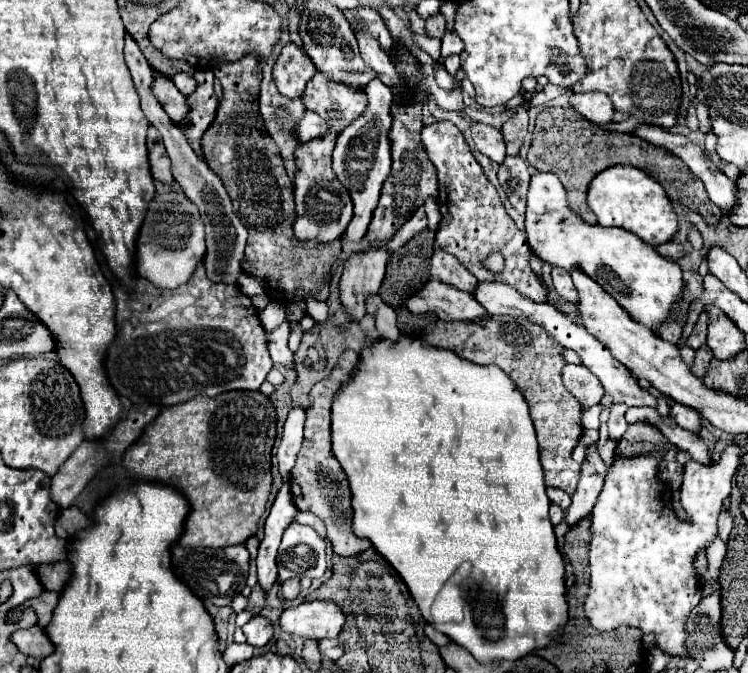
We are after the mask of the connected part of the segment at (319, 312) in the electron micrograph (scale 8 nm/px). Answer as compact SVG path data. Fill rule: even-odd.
M305 298L307 304L307 314L315 318L315 322L325 322L327 320L327 304L325 302L317 302L313 298Z

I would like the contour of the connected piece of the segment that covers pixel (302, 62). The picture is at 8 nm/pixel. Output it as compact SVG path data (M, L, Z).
M291 42L281 50L273 68L273 78L279 92L293 100L303 94L305 84L311 80L315 72L317 68L311 62L311 58Z

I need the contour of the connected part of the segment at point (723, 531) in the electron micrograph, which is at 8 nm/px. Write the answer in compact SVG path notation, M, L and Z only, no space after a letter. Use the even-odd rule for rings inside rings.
M721 510L721 516L719 516L719 536L727 542L729 532L731 532L731 516L729 516L727 510Z

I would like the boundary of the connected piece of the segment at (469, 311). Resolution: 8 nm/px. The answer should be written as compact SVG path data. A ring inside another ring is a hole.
M429 280L419 292L415 292L409 300L405 300L405 306L413 314L425 314L435 312L441 320L455 322L455 320L475 320L481 318L485 308L477 304L473 294L461 292L449 284L443 284L441 280Z

